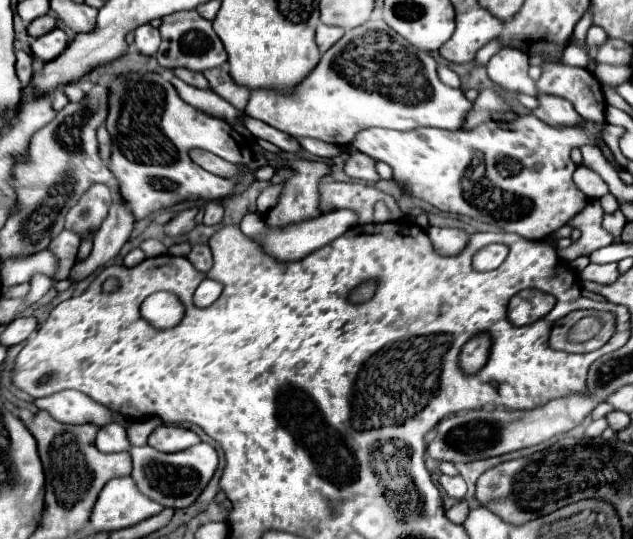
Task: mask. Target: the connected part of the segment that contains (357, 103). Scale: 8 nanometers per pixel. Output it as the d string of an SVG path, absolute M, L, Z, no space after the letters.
M368 21L346 31L292 95L254 91L244 113L292 137L312 137L344 147L368 127L396 131L418 127L462 129L472 109L474 103L466 101L460 89L452 89L438 79L436 61L430 53L412 47L382 21L376 25Z

